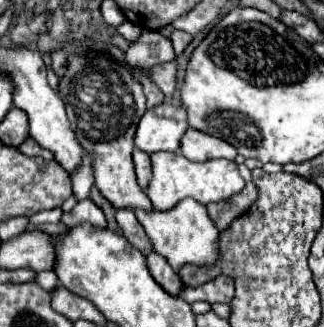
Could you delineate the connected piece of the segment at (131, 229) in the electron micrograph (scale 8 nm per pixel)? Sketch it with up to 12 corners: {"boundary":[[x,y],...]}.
{"boundary":[[131,209],[117,211],[121,233],[143,255],[153,251]]}

